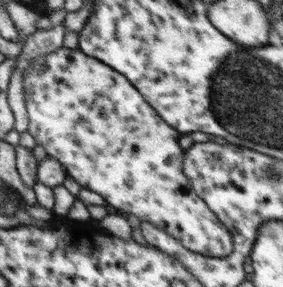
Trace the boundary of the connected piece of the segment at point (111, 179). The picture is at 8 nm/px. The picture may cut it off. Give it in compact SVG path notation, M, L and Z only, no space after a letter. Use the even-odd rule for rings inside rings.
M61 46L58 50L35 59L28 66L23 79L26 110L29 118L29 134L37 141L37 144L43 146L43 149L45 149L49 156L53 156L55 160L63 165L67 176L75 179L81 185L81 188L97 193L104 201L107 201L107 204L113 211L122 213L125 216L128 214L135 215L135 217L139 218L139 221L148 221L157 226L157 229L165 230L165 233L180 241L181 245L184 245L192 253L205 254L207 258L225 258L233 251L232 235L229 233L229 230L219 221L216 213L211 211L201 200L201 197L194 193L189 178L185 177L185 173L183 173L182 164L185 153L183 153L184 150L181 148L181 145L177 143L177 140L181 137L180 133L171 125L168 125L166 121L162 120L162 117L153 109L153 106L149 105L148 101L145 101L139 90L124 75L121 75L121 73L110 68L109 65L99 61L97 58L85 55L79 48L69 49L68 47ZM41 64L45 65L43 73L39 73Z

